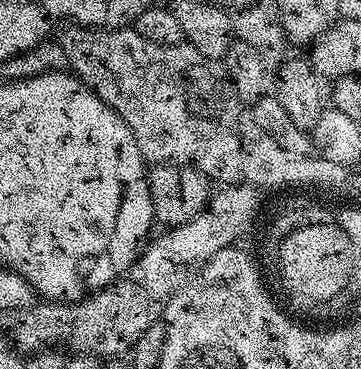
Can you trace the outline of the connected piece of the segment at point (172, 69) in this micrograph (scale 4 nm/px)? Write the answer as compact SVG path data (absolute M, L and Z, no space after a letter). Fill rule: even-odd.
M81 24L65 28L60 41L68 55L69 69L128 124L147 163L194 167L218 184L298 188L298 178L310 178L314 182L314 166L306 166L307 156L284 152L284 148L256 124L251 107L236 96L236 88L219 59L204 56L204 52L196 52L196 48L188 44L152 44L152 40L144 40L133 28L87 28Z

